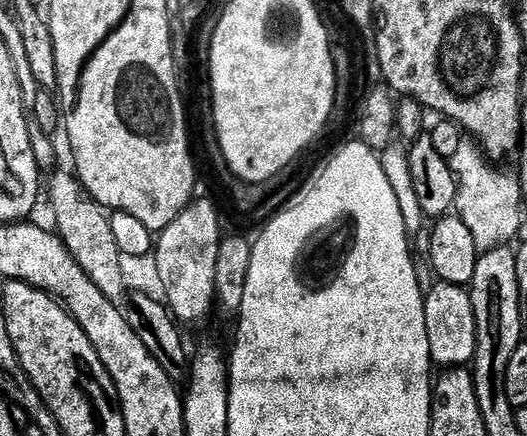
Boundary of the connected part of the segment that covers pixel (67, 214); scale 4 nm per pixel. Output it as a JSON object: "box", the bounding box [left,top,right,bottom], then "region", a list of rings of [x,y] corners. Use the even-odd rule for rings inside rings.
{"box":[51,188,127,304],"region":[[[63,188],[54,196],[51,206],[57,224],[56,231],[67,250],[81,264],[86,275],[97,284],[97,288],[104,292],[106,298],[116,304],[122,303],[121,300],[127,296],[121,271],[125,262],[111,228],[110,213],[94,199],[79,194],[72,194],[69,189]]]}

